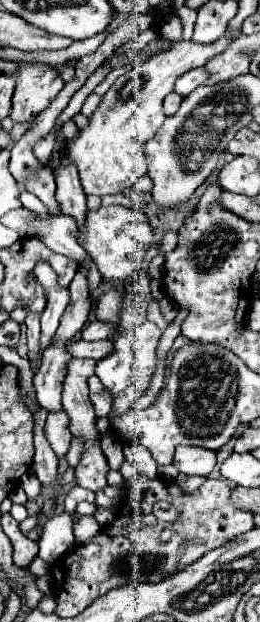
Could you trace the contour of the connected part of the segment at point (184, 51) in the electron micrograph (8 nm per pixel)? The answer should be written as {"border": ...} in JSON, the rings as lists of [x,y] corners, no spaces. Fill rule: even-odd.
{"border":[[[222,34],[216,44],[192,44],[192,40],[176,42],[168,52],[152,56],[148,62],[122,74],[110,86],[102,104],[92,114],[90,124],[80,130],[78,138],[66,142],[66,152],[78,168],[86,194],[104,196],[126,192],[140,176],[146,174],[144,144],[152,138],[152,130],[158,130],[166,118],[162,110],[164,96],[174,90],[176,80],[184,72],[204,66],[210,58],[224,52],[232,42],[234,40],[228,34]]]}

